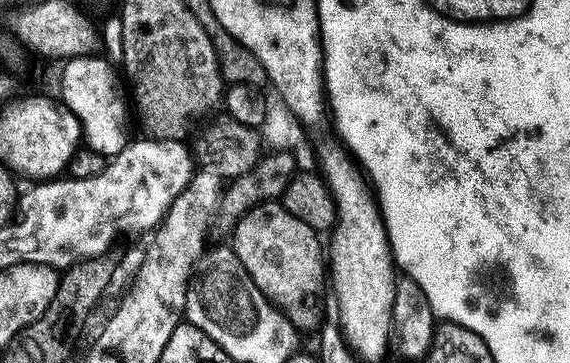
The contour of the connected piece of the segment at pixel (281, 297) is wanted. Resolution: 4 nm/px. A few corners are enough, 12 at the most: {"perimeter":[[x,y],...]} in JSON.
{"perimeter":[[281,201],[233,223],[234,255],[283,311],[322,290],[319,235]]}

